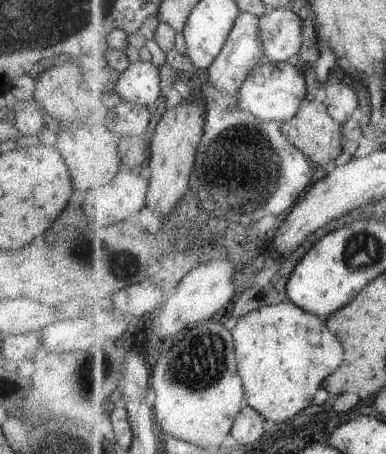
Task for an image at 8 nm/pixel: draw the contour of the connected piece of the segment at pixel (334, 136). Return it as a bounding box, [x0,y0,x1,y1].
[281,101,346,166]

